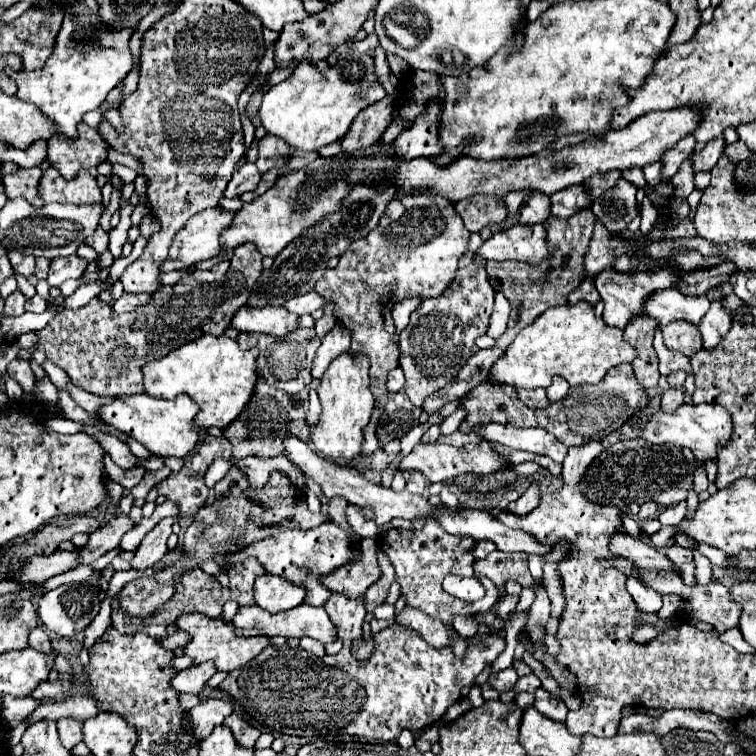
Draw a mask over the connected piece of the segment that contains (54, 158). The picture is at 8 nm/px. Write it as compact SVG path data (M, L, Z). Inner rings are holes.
M81 124L77 126L77 132L79 136L75 140L69 140L69 138L63 138L63 136L53 136L49 142L47 142L47 160L65 176L65 178L73 178L79 170L89 170L97 164L101 164L105 158L107 158L107 146L105 146L105 140L101 138L101 134L95 130L95 128L89 128L87 124Z

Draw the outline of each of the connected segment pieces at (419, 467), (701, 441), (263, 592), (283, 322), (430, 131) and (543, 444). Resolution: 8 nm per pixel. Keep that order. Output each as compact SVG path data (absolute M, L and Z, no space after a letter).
M487 442L479 444L479 446L465 446L465 448L455 448L455 446L449 446L449 444L417 444L413 448L411 454L407 454L399 468L395 472L405 472L405 470L417 470L421 474L427 476L429 482L443 482L443 480L453 480L461 474L467 474L467 472L477 472L477 474L491 474L491 472L497 472L497 470L503 470L509 462L503 460Z
M681 404L675 412L665 412L659 408L651 420L647 420L645 428L639 432L641 438L645 438L651 444L675 444L691 448L697 460L713 460L717 456L717 446L725 444L731 438L731 414L727 414L725 408L713 406L713 404Z
M261 574L255 580L255 604L271 614L291 610L305 598L305 588L287 582L277 574Z
M241 306L231 322L233 328L245 330L245 332L259 332L259 334L273 334L273 336L285 336L287 332L297 328L297 316L287 312L285 308L275 306Z
M433 100L429 106L425 106L425 114L409 126L409 130L403 130L395 140L395 154L411 160L411 158L437 158L441 154L441 146L437 144L437 116L441 110L441 102Z
M489 424L485 428L479 428L477 434L483 436L485 440L495 440L509 448L547 454L559 464L565 460L565 454L567 454L567 446L557 438L553 438L553 434L545 432L543 428L513 428L513 426Z

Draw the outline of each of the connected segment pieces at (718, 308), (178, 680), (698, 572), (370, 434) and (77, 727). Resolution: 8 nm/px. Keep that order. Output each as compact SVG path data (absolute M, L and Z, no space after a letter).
M711 302L709 312L699 322L699 332L703 336L703 348L713 350L717 342L729 332L731 326L731 310L725 310L721 302Z
M203 662L199 666L191 666L191 668L185 668L181 672L177 672L173 678L171 678L171 686L177 690L177 692L185 692L185 694L197 694L203 690L205 682L215 674L215 666L213 662Z
M693 550L694 562L697 562L697 568L695 568L695 578L697 578L697 584L705 586L709 582L713 582L713 570L711 570L711 562L701 556L697 550Z
M375 405L373 408L373 416L371 416L369 424L364 430L364 442L360 454L362 457L372 454L379 449L375 428L381 417L380 412L379 408Z
M61 718L57 722L59 722L59 740L67 750L71 750L73 746L77 746L83 740L83 734L81 734L83 724L81 722L77 722L73 718Z

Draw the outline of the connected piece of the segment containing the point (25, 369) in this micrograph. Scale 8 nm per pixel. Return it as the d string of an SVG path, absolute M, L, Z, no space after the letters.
M13 360L9 366L7 366L7 374L23 388L23 392L33 392L33 386L35 386L35 374L29 366L29 362L25 360Z

